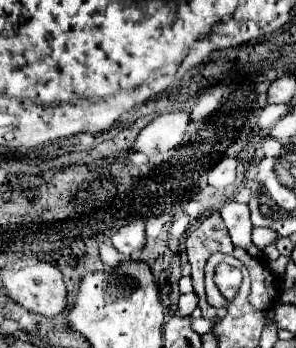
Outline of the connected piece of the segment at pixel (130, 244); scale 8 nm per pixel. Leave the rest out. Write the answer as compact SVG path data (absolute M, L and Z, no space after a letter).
M143 219L131 221L129 225L117 229L111 235L111 243L119 253L129 257L133 251L137 251L145 245L145 221Z

